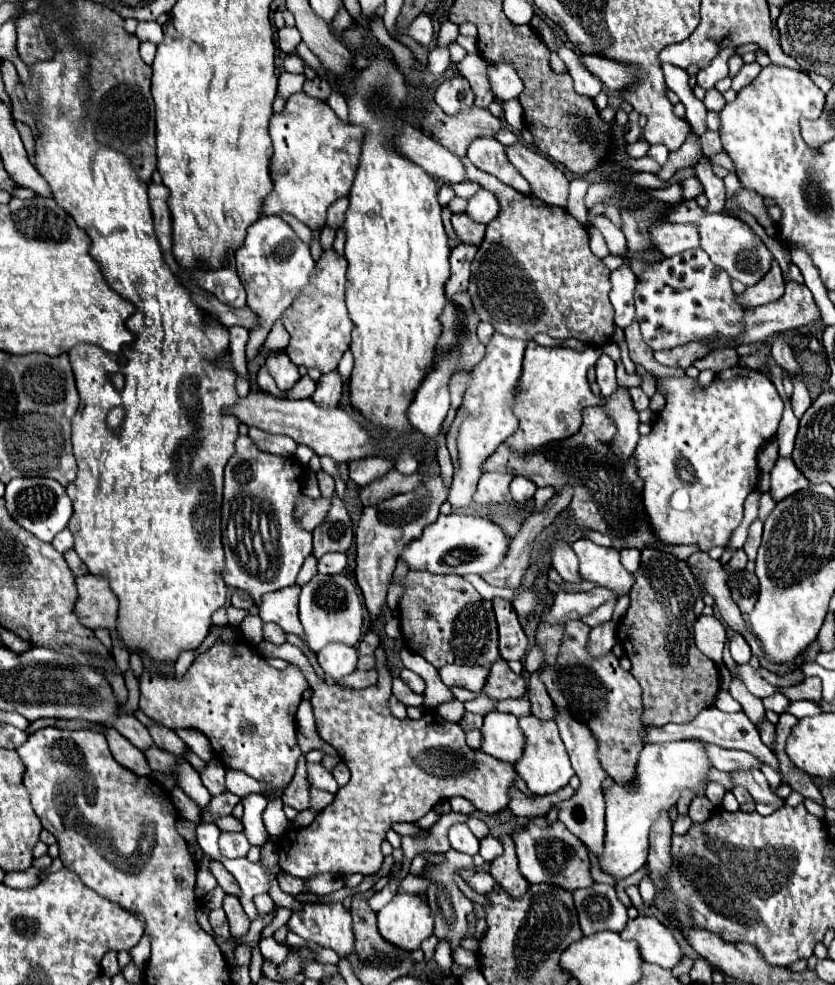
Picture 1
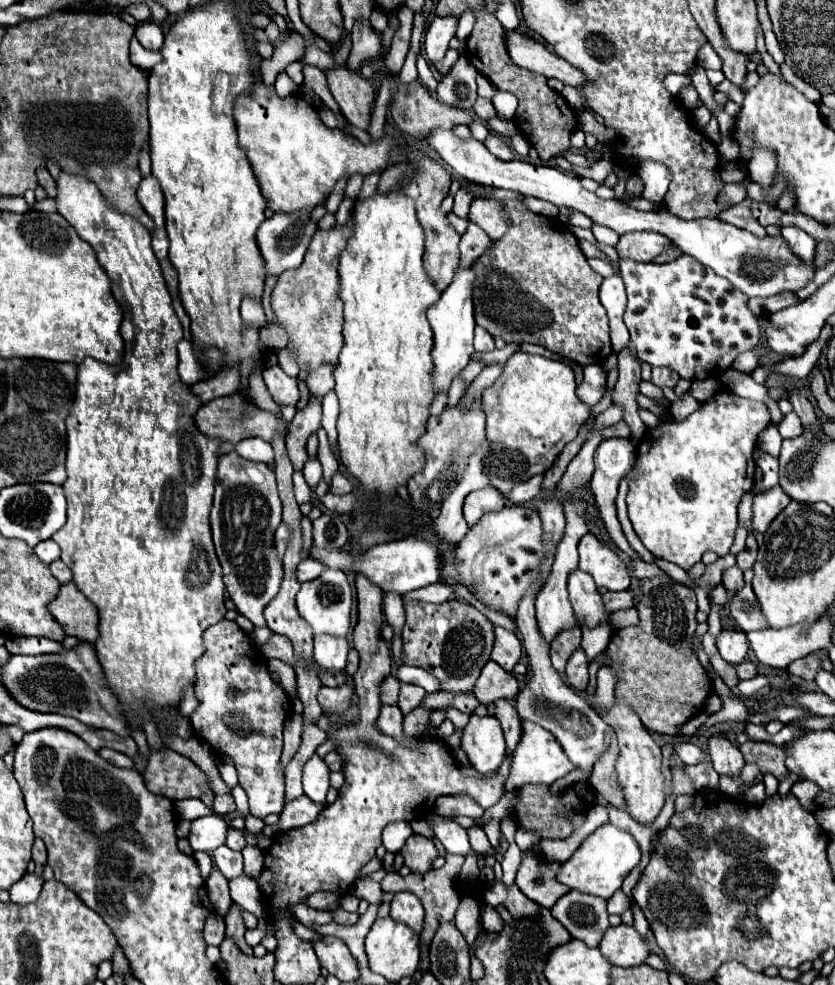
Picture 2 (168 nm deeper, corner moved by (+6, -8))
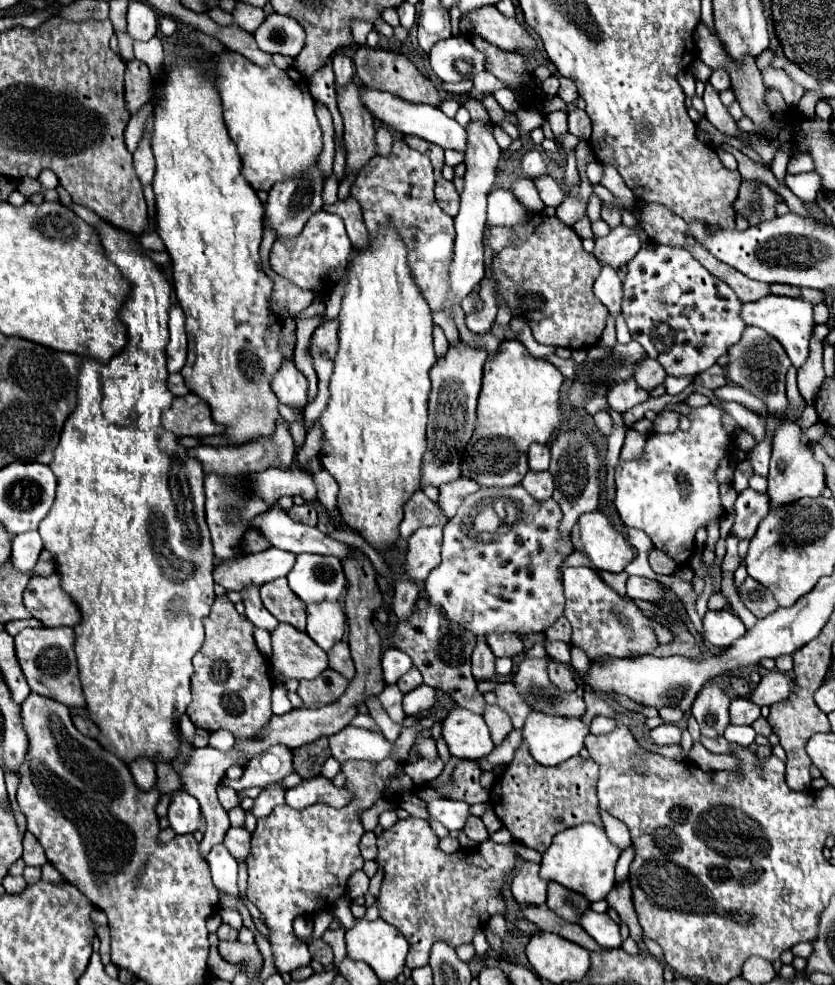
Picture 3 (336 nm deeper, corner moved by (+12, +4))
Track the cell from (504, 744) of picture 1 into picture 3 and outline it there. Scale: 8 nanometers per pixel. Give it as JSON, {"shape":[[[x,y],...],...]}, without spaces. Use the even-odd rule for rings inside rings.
{"shape":[[[456,707],[442,721],[442,737],[450,755],[458,759],[480,759],[494,749],[484,717],[464,707]]]}

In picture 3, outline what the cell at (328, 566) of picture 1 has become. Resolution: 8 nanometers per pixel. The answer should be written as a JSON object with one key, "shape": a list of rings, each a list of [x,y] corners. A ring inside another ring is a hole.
{"shape":[[[270,547],[270,549],[260,551],[260,553],[236,557],[236,561],[224,561],[224,565],[216,565],[212,577],[226,591],[240,591],[240,589],[244,589],[244,585],[264,585],[264,583],[274,581],[278,577],[286,577],[290,573],[294,561],[296,561],[296,555]]]}

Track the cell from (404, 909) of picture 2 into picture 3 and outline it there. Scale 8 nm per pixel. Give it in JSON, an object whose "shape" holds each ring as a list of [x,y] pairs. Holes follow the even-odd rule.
{"shape":[[[408,817],[384,829],[376,845],[378,855],[374,861],[384,869],[378,895],[380,919],[394,925],[410,943],[406,957],[410,969],[428,965],[430,949],[436,941],[444,941],[450,947],[472,943],[474,933],[482,929],[494,913],[508,915],[502,889],[518,861],[514,843],[498,845],[486,839],[474,849],[448,855],[440,851],[438,837],[426,819]]]}

